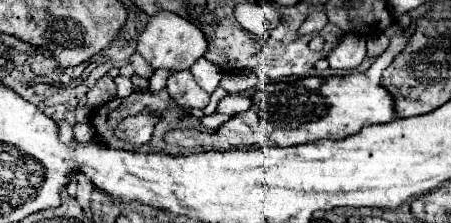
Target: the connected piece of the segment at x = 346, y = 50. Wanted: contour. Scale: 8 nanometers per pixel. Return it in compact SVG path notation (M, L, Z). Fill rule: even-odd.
M345 35L327 57L331 69L337 71L353 71L361 65L363 59L365 59L365 39L355 35Z

